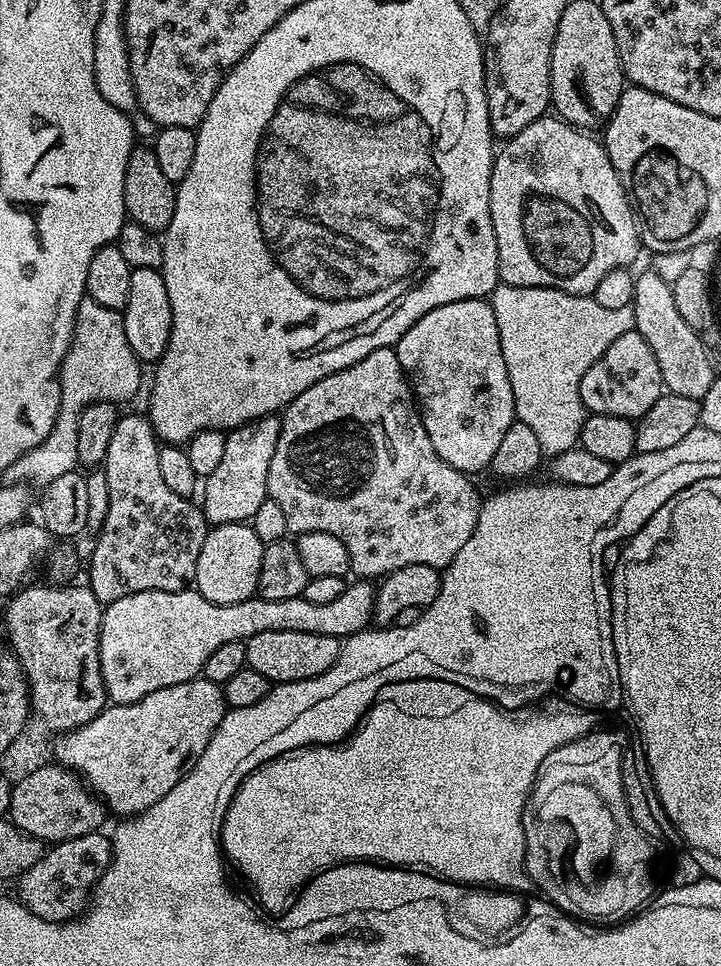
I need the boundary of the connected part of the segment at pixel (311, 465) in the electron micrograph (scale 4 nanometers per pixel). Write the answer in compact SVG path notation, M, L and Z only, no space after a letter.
M395 347L379 348L374 354L366 354L354 366L346 370L338 370L302 390L298 398L289 402L280 416L280 433L278 446L274 446L274 458L270 458L270 474L268 475L268 499L278 502L282 514L286 514L286 526L289 533L325 532L334 534L346 551L350 553L350 566L355 575L360 578L383 578L388 573L398 570L402 566L434 566L438 569L449 567L454 558L458 558L458 550L466 546L470 534L474 534L474 526L478 526L482 496L476 493L476 488L471 484L469 477L463 472L454 470L454 466L438 458L438 450L434 450L434 442L430 442L430 434L426 434L424 420L420 416L417 401L414 399L412 385L404 375L404 367L398 362Z

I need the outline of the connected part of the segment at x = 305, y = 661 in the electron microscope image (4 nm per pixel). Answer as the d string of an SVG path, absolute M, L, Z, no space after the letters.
M266 630L254 634L246 641L244 649L248 659L247 667L266 674L273 685L289 684L318 674L326 674L334 662L338 662L341 641L326 634L302 634L298 630Z

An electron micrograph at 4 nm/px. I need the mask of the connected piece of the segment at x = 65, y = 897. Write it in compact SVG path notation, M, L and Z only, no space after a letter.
M103 831L82 834L82 838L70 838L53 844L30 870L18 877L19 903L29 908L38 918L55 924L74 920L84 911L92 895L92 889L102 874L112 865L112 842Z

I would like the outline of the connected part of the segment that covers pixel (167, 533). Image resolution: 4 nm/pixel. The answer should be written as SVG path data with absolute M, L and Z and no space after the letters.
M147 415L124 416L117 419L114 434L110 434L110 446L104 455L102 470L106 474L106 487L110 490L110 506L100 531L95 533L96 545L92 548L92 557L88 560L87 587L92 589L94 598L107 606L126 598L130 594L162 590L163 592L183 592L195 581L198 566L198 550L209 530L209 523L203 511L192 505L186 496L174 494L166 487L162 474L158 471L158 454L161 445L156 431Z

